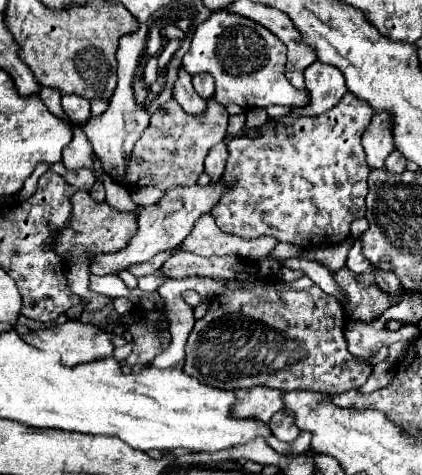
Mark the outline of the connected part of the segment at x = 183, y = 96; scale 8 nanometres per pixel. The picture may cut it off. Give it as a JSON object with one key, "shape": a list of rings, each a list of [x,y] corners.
{"shape":[[[179,66],[179,74],[177,74],[177,80],[173,84],[173,98],[183,106],[185,112],[189,114],[199,114],[205,110],[207,102],[193,90],[193,84],[191,84],[191,74],[189,72],[181,72],[183,66]]]}

